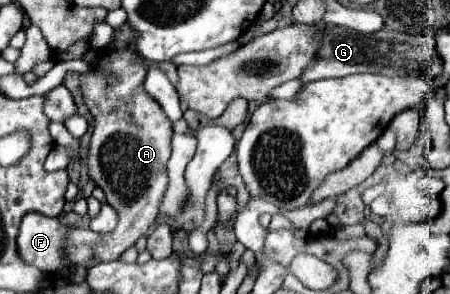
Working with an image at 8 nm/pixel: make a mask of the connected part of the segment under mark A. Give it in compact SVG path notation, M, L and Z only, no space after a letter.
M125 23L119 29L115 29L107 49L103 49L99 53L107 55L109 63L95 65L95 71L81 73L81 77L79 77L83 101L95 121L91 143L89 143L89 153L87 153L87 169L89 169L89 177L95 181L95 185L101 187L103 193L107 195L107 203L111 203L111 207L117 209L119 223L109 233L93 233L93 231L77 229L77 227L71 229L69 237L67 237L67 259L69 259L67 265L73 265L73 267L81 267L81 265L85 267L93 257L99 257L101 261L115 261L123 251L127 251L131 245L135 245L135 241L143 233L147 233L149 227L153 225L157 211L159 211L161 197L167 189L165 167L167 167L167 159L169 159L173 123L169 121L169 117L165 115L161 105L151 95L147 95L143 89L147 65L141 63L141 55L135 45L135 31L131 29L131 25Z

